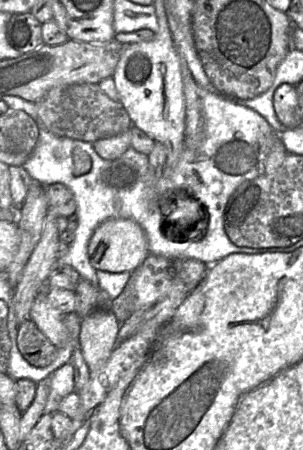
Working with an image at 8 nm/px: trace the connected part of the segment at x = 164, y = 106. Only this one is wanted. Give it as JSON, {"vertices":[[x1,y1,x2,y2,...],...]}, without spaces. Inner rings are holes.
{"vertices":[[155,35,155,38,151,41,126,45,121,53,112,78,119,95,119,102,127,111,132,124,145,132,153,140,165,146,167,150,165,167,173,168,184,148,186,118,181,57,174,43,173,45,169,45,166,40,159,39]]}

